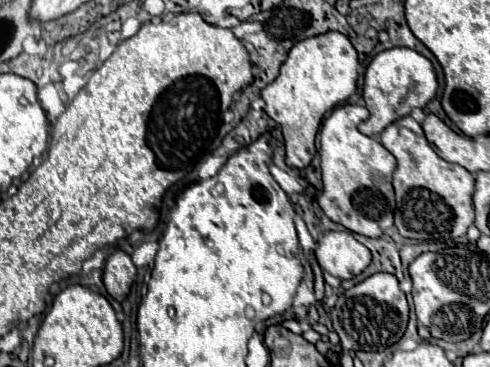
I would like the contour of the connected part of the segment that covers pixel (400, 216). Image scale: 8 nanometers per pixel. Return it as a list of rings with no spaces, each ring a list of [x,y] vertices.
[[[401,117],[395,123],[391,123],[381,135],[379,135],[383,147],[397,159],[397,169],[393,173],[393,189],[397,197],[397,209],[395,209],[395,227],[399,233],[407,239],[417,241],[437,241],[437,239],[457,239],[463,237],[467,227],[473,225],[473,175],[463,169],[461,165],[449,163],[441,159],[431,145],[427,143],[421,125],[411,117]]]

